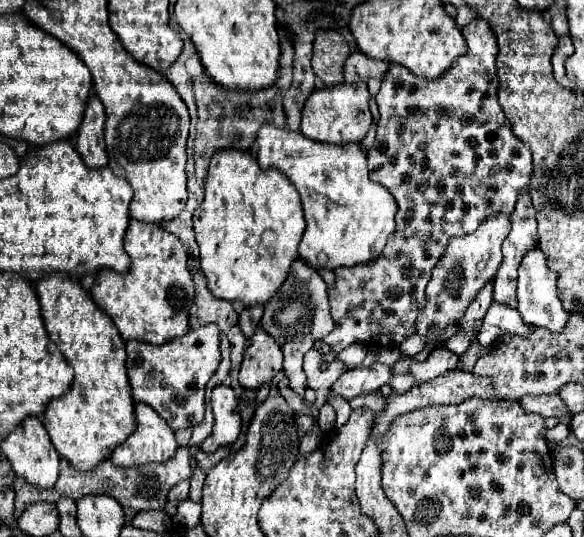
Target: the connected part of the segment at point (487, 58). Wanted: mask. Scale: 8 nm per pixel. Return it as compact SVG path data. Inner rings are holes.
M474 19L468 27L464 27L462 31L464 39L466 39L466 45L468 45L468 53L462 55L460 59L456 59L456 63L440 77L440 79L424 79L424 77L416 77L412 75L410 71L406 71L406 67L396 67L394 63L390 65L390 71L376 95L376 103L378 103L378 109L380 109L380 123L378 123L378 133L376 133L376 141L374 141L374 147L368 151L368 169L370 169L370 177L384 185L396 199L398 203L398 215L396 215L396 231L392 233L388 245L384 247L382 255L368 263L368 265L356 265L356 267L342 267L342 269L336 269L336 283L334 283L334 289L330 289L330 307L332 307L332 319L336 321L336 329L326 335L322 339L322 343L330 345L330 349L334 353L346 349L348 345L352 343L366 343L366 345L372 345L372 347L398 347L404 339L408 339L410 335L416 333L416 317L418 313L426 307L426 283L430 281L430 275L432 275L432 267L436 267L436 263L440 261L440 257L444 255L446 247L448 247L448 239L452 237L460 237L460 235L468 235L472 231L476 231L480 227L480 223L486 219L486 217L492 217L492 215L498 215L498 213L504 213L504 215L512 215L512 209L520 197L520 193L526 193L528 187L530 187L530 177L532 177L532 171L534 171L534 163L532 163L532 151L530 147L520 141L512 129L510 129L510 123L502 111L502 107L498 105L498 99L496 99L496 93L498 93L498 75L496 75L496 55L498 55L498 43L496 43L496 37L492 33L492 29L488 27L488 23L484 19Z

